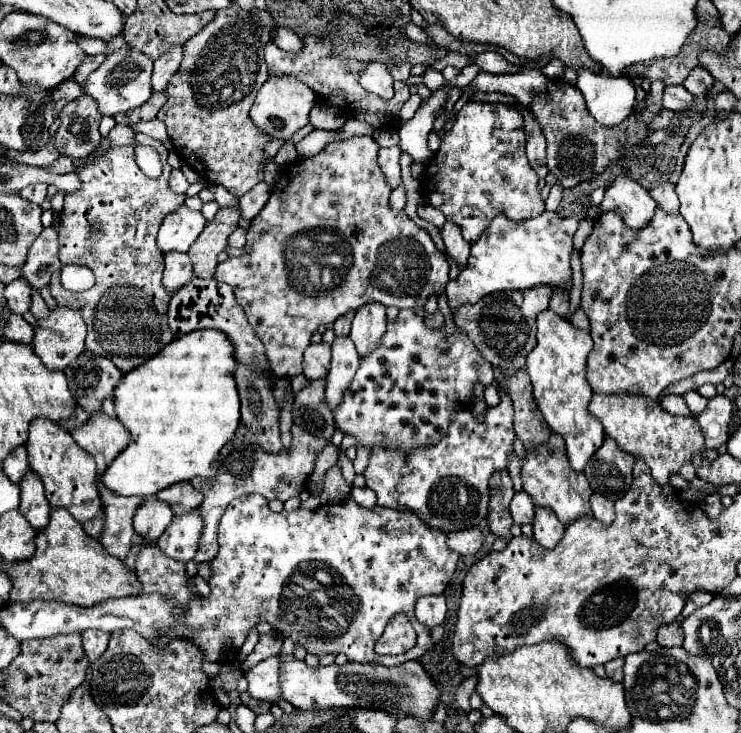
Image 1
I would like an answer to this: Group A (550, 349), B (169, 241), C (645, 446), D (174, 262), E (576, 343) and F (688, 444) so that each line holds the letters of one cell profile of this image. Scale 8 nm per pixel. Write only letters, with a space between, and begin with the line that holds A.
A E
B
C F
D

